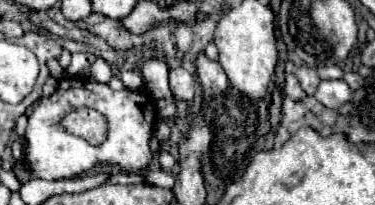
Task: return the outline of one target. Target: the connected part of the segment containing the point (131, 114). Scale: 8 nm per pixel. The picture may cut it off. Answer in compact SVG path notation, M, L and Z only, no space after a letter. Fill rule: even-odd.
M61 78L57 84L57 90L51 96L41 96L33 112L29 116L27 124L27 150L25 160L29 164L33 178L45 178L45 180L61 180L61 178L75 178L75 174L81 174L85 170L91 170L97 164L119 164L131 174L141 172L151 164L151 136L153 136L153 122L155 122L155 108L153 100L145 92L135 92L129 88L123 90L111 90L107 84L89 82L83 78ZM91 106L97 112L101 112L107 118L107 138L103 144L93 146L87 140L69 134L61 120L69 112Z

